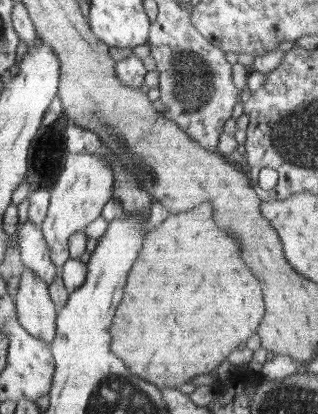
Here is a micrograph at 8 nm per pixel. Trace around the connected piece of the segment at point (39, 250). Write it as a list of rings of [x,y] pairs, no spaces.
[[[27,221],[18,230],[17,245],[25,267],[31,268],[46,284],[53,283],[57,266],[51,260],[49,245],[43,238],[41,225]]]

